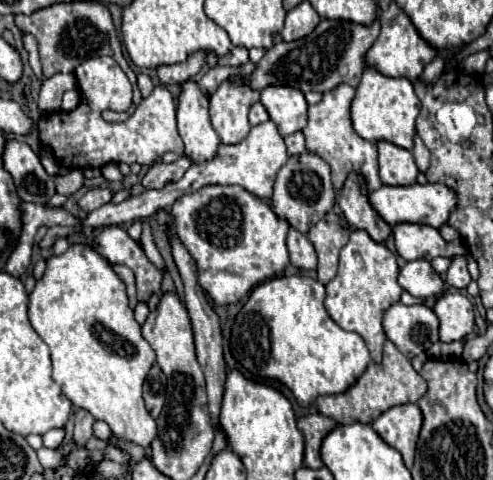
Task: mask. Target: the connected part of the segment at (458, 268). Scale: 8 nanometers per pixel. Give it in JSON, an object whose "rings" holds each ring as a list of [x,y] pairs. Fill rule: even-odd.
{"rings":[[[456,255],[452,257],[452,265],[450,269],[446,271],[446,283],[450,287],[456,287],[456,289],[466,289],[466,285],[472,281],[470,273],[468,273],[468,263],[466,263],[466,257],[464,255]]]}

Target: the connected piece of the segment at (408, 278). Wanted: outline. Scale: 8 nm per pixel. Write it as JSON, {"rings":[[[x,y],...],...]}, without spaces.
{"rings":[[[416,259],[416,261],[406,263],[406,265],[400,269],[398,283],[400,283],[410,295],[420,297],[420,299],[438,295],[438,293],[442,293],[442,289],[444,289],[444,281],[440,279],[440,275],[432,269],[430,261],[426,261],[426,259]]]}

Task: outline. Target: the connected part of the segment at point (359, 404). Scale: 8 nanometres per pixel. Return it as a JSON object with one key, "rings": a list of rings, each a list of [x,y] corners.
{"rings":[[[386,341],[382,363],[372,363],[348,391],[338,395],[320,395],[316,399],[316,407],[322,415],[334,419],[336,423],[372,423],[386,409],[402,403],[416,403],[424,393],[426,381],[414,371],[410,361],[396,349],[396,345]]]}

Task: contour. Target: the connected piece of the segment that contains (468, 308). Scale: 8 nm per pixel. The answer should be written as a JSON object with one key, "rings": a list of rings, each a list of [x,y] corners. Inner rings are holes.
{"rings":[[[460,291],[444,293],[434,305],[434,313],[440,319],[440,341],[458,341],[474,331],[474,307]]]}

